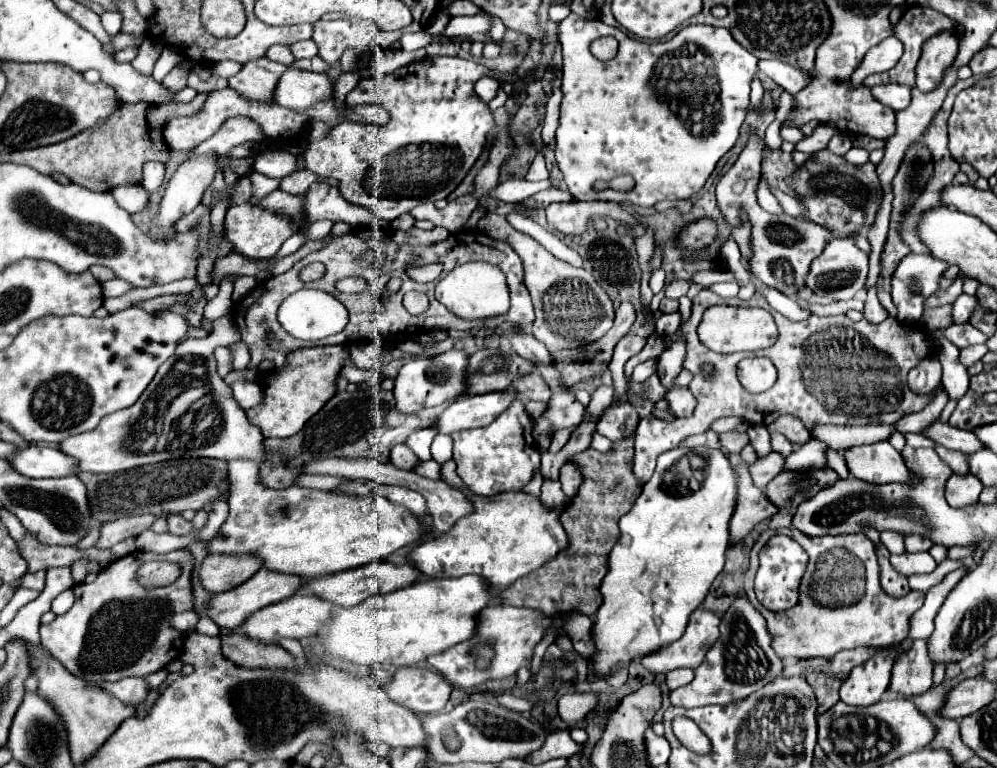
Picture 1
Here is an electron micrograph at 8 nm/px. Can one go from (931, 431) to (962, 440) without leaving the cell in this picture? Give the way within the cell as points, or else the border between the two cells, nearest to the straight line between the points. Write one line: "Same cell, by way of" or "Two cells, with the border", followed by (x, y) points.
Same cell, by way of (946, 432)

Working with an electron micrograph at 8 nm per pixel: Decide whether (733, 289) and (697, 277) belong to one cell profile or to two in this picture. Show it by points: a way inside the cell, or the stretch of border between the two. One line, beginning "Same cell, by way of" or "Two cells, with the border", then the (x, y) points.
Two cells, with the border (709, 290), (713, 286), (713, 284), (718, 284), (722, 282), (734, 282)

